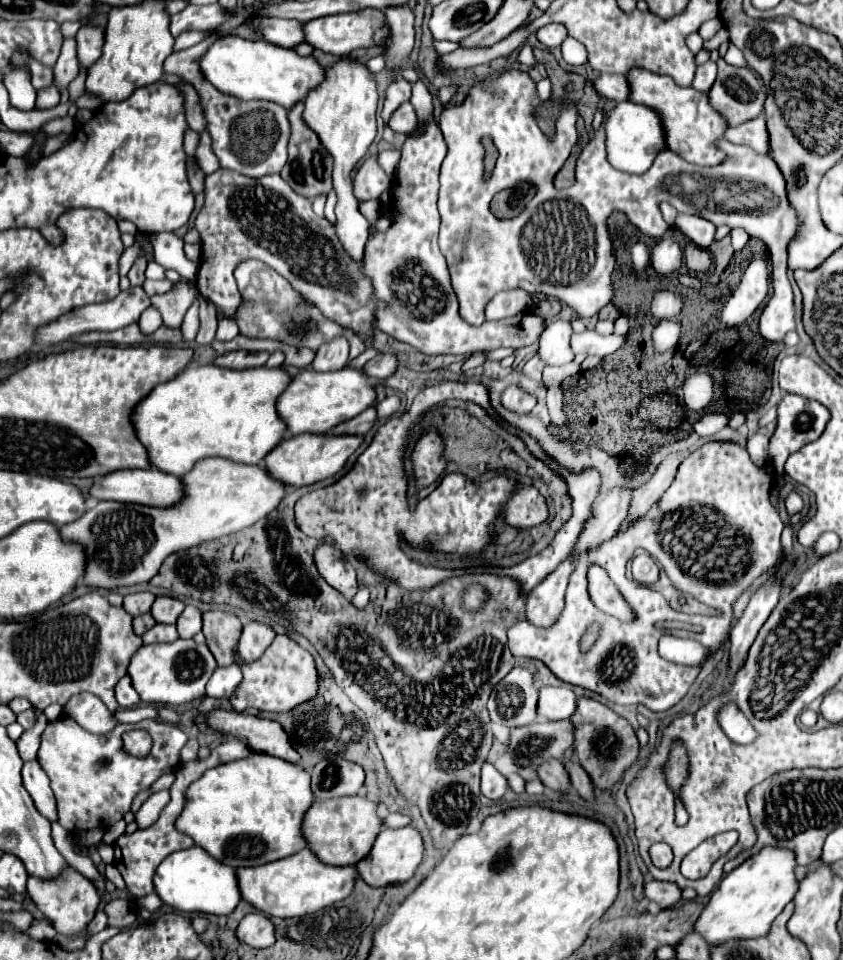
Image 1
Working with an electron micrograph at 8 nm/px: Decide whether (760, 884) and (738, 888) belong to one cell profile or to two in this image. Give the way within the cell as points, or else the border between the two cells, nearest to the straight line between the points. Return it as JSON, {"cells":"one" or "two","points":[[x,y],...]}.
{"cells":"one","points":[[749,887]]}

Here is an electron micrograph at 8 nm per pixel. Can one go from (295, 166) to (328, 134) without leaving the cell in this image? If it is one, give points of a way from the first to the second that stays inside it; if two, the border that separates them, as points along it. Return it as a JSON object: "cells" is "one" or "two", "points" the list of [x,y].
{"cells":"two","points":[[304,102],[304,110],[301,114],[304,123],[311,129],[311,132],[318,136],[320,143],[333,159],[333,190]]}

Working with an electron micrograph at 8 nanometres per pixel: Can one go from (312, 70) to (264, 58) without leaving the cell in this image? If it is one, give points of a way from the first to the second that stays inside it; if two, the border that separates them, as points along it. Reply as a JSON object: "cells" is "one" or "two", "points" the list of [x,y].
{"cells":"one","points":[[288,62]]}

